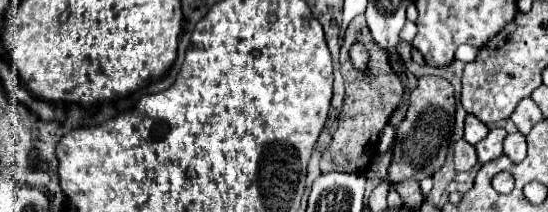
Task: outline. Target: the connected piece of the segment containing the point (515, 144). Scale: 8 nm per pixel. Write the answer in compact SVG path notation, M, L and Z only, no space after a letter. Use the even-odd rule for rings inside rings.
M509 134L503 142L503 148L505 148L505 154L513 160L513 162L521 162L525 156L527 156L527 142L525 142L525 136L523 134Z

